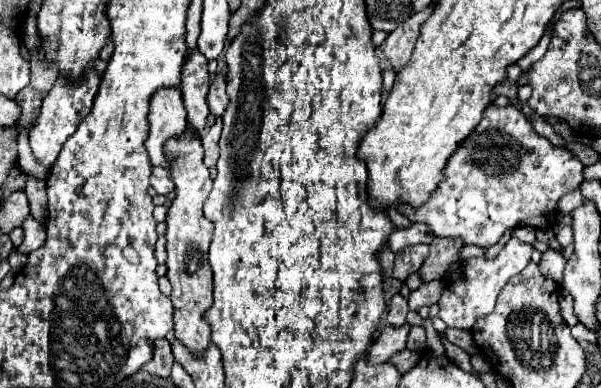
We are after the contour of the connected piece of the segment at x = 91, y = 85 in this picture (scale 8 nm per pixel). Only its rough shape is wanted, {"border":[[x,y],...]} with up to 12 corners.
{"border":[[100,74],[58,76],[30,130],[30,148],[50,168],[90,114]]}

